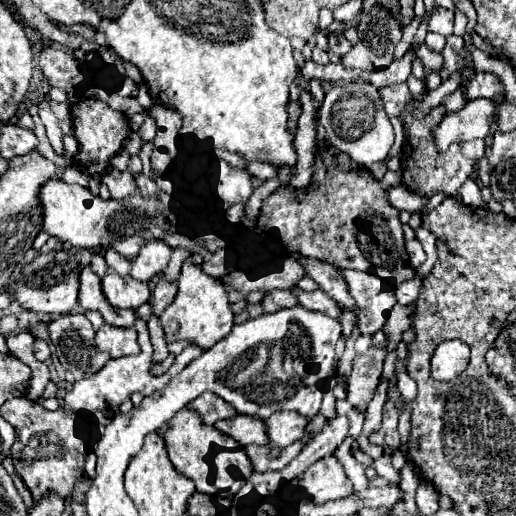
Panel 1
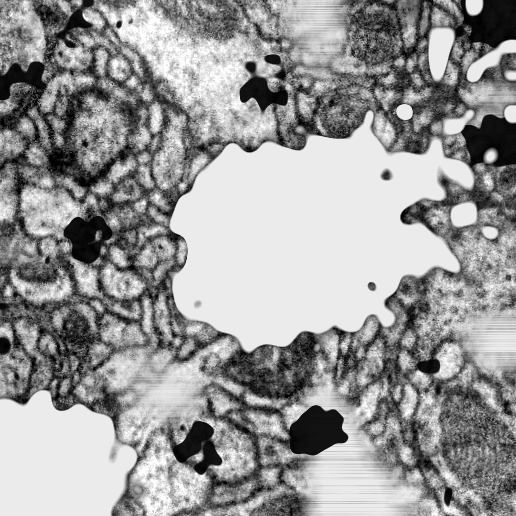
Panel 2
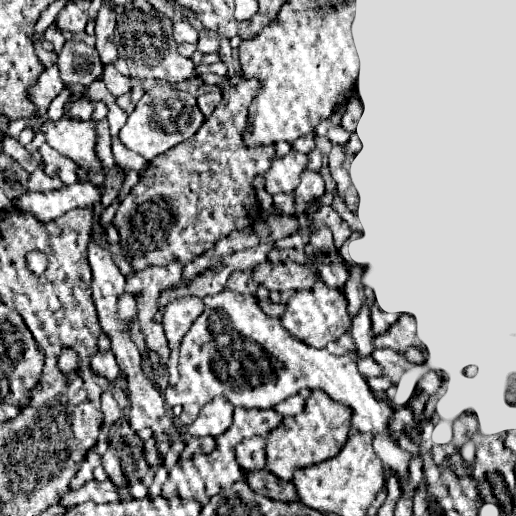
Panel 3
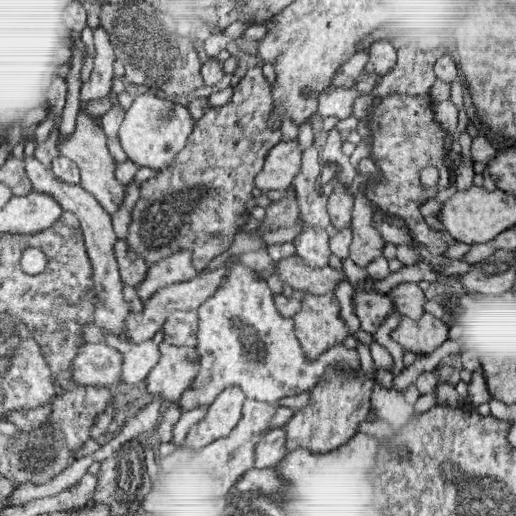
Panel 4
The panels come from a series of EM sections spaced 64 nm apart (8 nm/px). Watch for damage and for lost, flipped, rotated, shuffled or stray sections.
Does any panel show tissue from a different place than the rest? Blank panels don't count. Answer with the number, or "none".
none

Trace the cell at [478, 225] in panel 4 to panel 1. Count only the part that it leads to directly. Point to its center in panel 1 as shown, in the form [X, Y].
[71, 211]

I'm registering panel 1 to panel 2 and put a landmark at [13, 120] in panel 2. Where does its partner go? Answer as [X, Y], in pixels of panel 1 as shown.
[15, 124]

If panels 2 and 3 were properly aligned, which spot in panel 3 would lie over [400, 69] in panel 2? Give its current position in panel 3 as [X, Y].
[115, 69]

